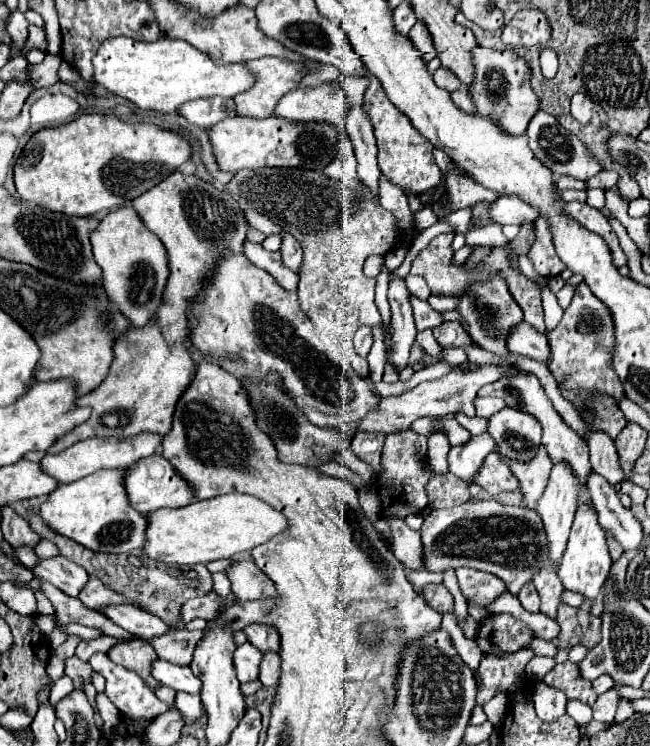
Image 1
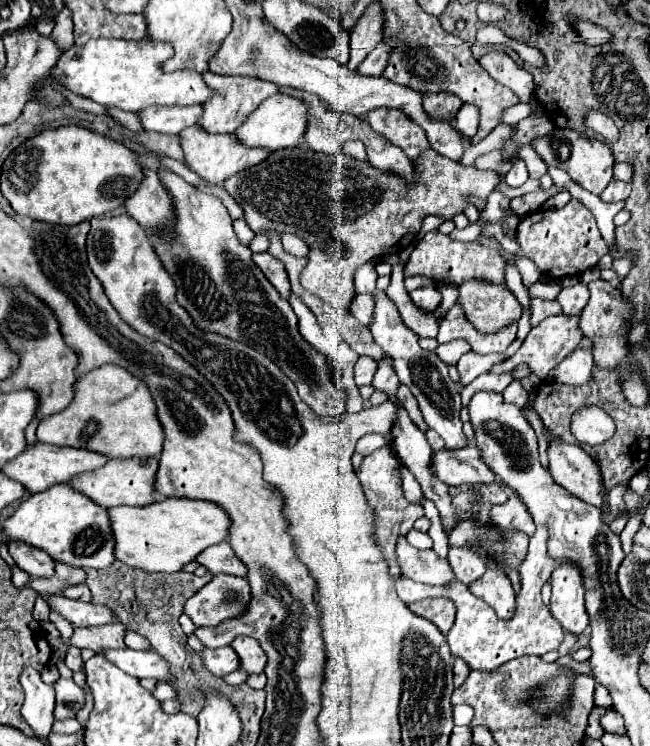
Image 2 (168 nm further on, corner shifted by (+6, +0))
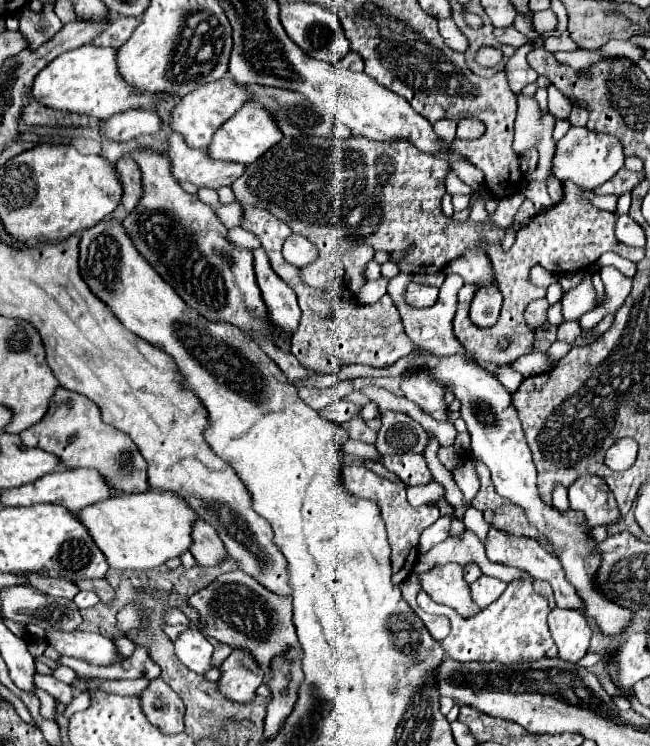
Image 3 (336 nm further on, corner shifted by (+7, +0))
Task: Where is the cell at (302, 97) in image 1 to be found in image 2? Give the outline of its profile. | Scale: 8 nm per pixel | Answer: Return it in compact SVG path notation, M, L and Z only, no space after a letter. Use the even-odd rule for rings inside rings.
M283 93L271 95L271 97L267 97L267 101L263 101L259 105L259 109L255 109L255 113L251 113L251 117L247 117L245 125L241 125L235 131L235 135L247 147L267 147L271 151L297 147L303 143L305 131L309 127L309 109L311 107L297 97L283 95Z

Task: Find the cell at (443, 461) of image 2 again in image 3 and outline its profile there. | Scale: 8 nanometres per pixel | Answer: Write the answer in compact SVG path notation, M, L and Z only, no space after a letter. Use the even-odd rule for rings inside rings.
M416 453L380 455L376 461L384 465L390 473L394 473L398 479L402 479L406 485L422 485L434 481L430 469L426 467L424 455L416 455Z

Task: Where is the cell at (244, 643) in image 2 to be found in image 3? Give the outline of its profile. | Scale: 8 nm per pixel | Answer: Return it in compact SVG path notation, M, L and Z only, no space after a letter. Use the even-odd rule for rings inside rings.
M230 653L230 657L220 665L220 673L222 673L222 677L218 681L218 691L234 703L254 701L256 689L264 677L264 669L258 669L258 665L254 665L254 661L250 661L250 657L246 657L246 653Z

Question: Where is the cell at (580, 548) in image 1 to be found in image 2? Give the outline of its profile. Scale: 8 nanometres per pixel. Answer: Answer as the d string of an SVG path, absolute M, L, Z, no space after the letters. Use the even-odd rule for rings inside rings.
M561 561L557 569L553 569L551 579L553 587L551 595L551 613L559 619L565 631L575 635L583 633L589 625L589 617L585 611L585 587L581 569L573 561Z

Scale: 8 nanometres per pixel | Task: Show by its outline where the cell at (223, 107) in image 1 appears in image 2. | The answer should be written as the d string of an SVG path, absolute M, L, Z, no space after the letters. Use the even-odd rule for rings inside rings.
M173 105L173 107L149 107L137 113L141 117L143 129L159 133L181 133L183 129L195 125L203 115L203 105Z

